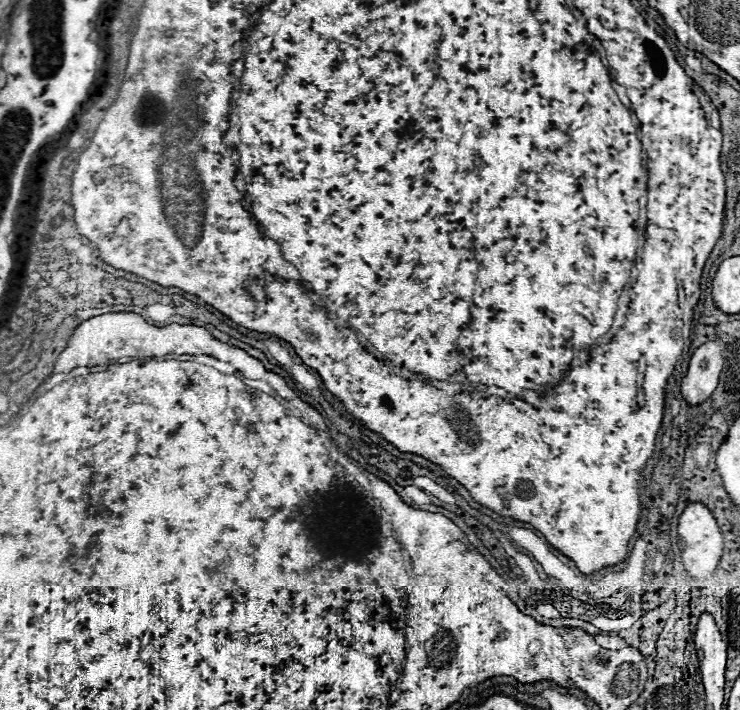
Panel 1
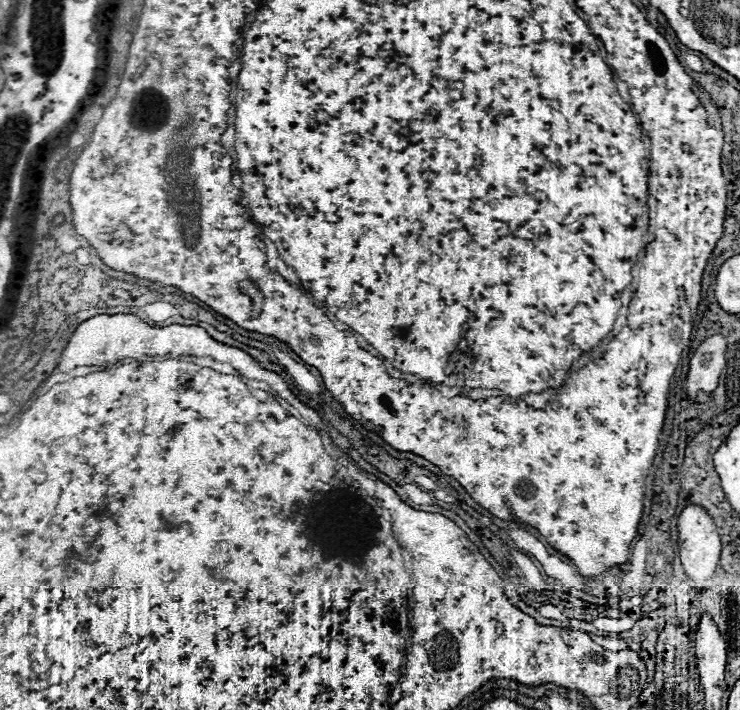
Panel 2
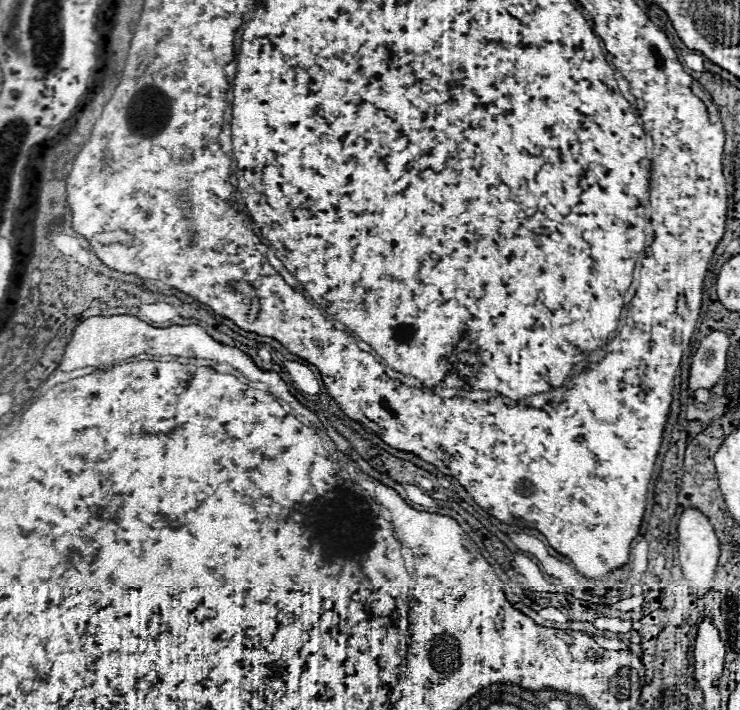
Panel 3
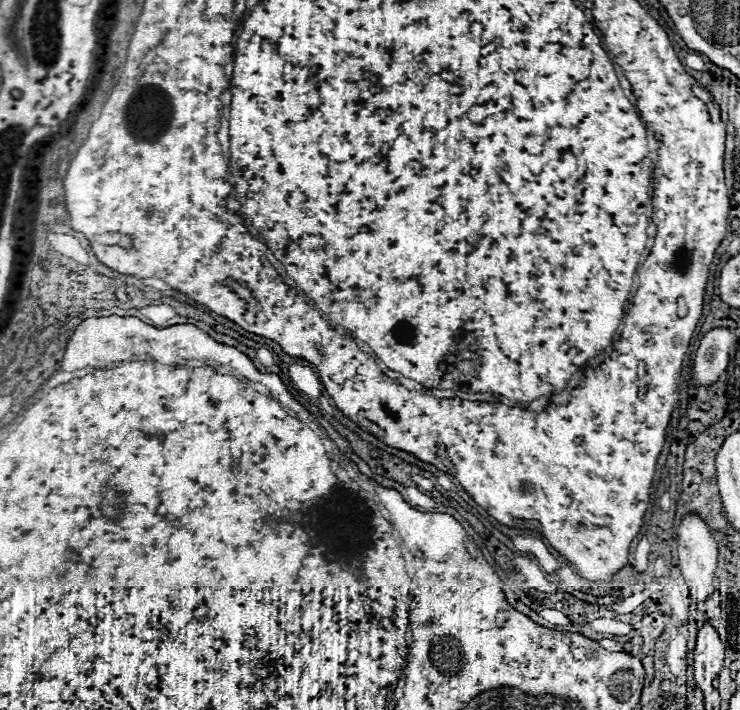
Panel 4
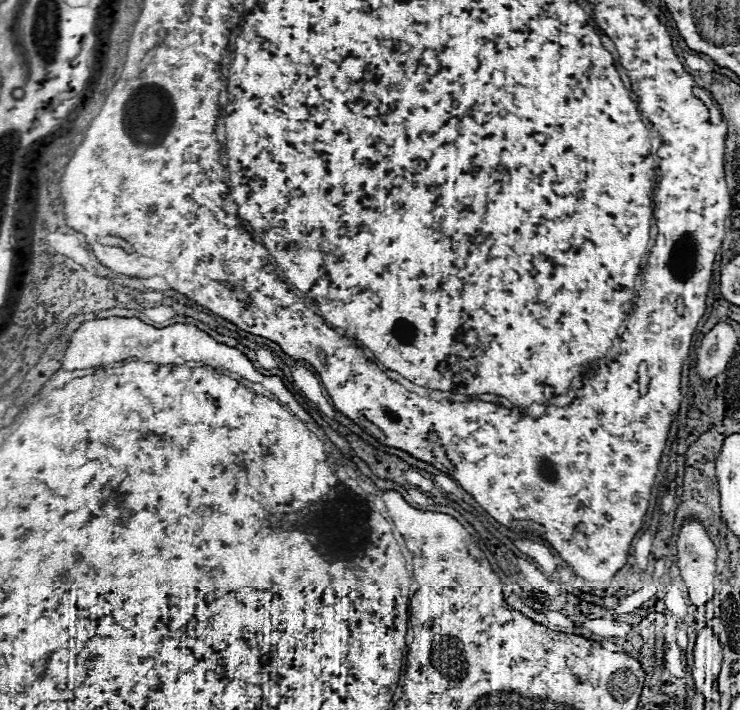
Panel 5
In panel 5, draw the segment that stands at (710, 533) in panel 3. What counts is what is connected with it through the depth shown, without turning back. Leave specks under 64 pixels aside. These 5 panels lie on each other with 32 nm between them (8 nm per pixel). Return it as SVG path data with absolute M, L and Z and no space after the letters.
M684 522L678 534L678 568L694 606L704 606L716 594L716 548L700 522Z

